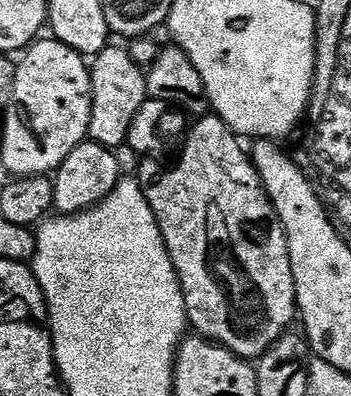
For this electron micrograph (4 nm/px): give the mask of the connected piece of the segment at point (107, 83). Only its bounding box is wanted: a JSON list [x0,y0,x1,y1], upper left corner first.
[88,47,149,151]

